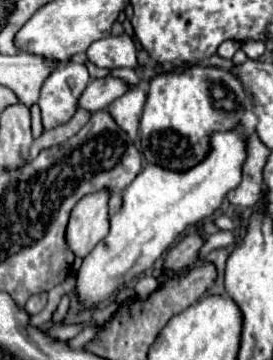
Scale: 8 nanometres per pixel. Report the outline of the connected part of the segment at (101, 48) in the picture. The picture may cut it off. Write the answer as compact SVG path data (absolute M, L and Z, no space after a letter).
M109 35L95 43L91 43L87 51L87 59L97 67L113 69L113 67L137 67L137 49L133 39L123 35Z

